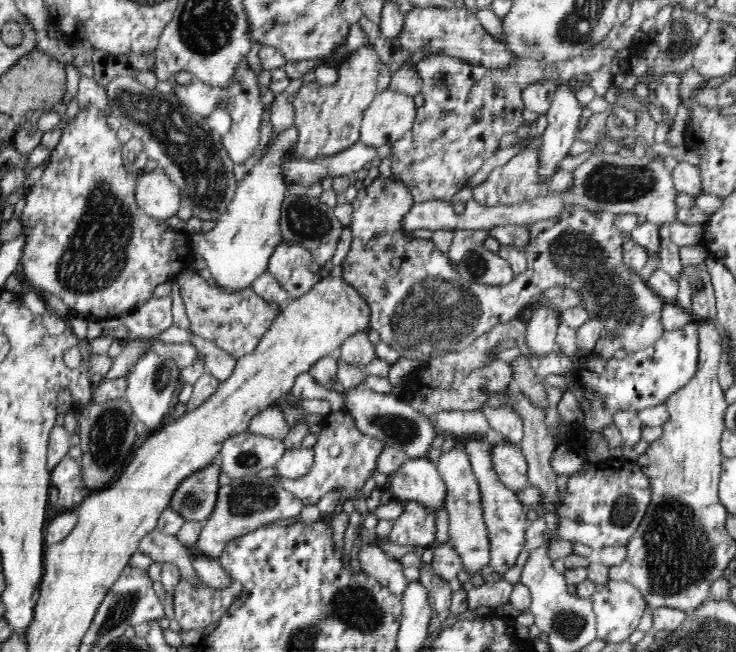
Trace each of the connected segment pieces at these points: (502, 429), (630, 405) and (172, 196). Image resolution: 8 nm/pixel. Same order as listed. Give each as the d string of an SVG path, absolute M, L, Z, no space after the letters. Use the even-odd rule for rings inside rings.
M484 406L481 411L496 432L504 435L510 443L520 444L523 437L523 422L511 406Z
M689 323L682 329L665 331L654 345L628 353L623 360L592 356L584 366L580 366L578 383L582 382L583 388L600 392L606 408L640 412L645 408L664 404L673 393L686 385L698 370L699 331L697 328L698 323Z
M159 169L140 173L135 178L133 194L140 210L156 220L176 216L181 205L180 189Z

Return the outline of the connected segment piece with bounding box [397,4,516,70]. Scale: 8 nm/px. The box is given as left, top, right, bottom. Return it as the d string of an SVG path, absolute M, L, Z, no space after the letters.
M461 4L449 9L414 7L404 14L397 37L400 44L412 55L418 49L424 49L426 56L428 54L447 54L472 65L496 70L508 70L516 62L516 54L508 50L504 42L496 41L492 35L488 34L481 26L477 16Z

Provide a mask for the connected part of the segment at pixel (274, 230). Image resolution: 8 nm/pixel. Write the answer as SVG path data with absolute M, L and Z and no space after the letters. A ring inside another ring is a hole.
M286 128L276 140L270 152L263 156L256 164L252 166L250 174L242 180L242 184L237 182L234 198L228 205L226 212L217 219L215 227L207 233L194 233L190 235L190 241L194 248L194 256L199 260L204 260L212 276L211 282L216 285L222 285L226 289L241 289L247 285L247 288L253 286L254 280L264 274L268 269L268 258L274 252L274 248L281 242L281 228L279 220L281 215L281 206L285 195L288 193L287 185L284 180L284 164L290 158L291 152L295 150L299 142L298 128Z

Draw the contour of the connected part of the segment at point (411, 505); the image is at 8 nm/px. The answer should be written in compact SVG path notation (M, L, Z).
M404 501L404 510L394 520L388 538L402 546L433 546L436 540L435 513L428 512L416 501Z

